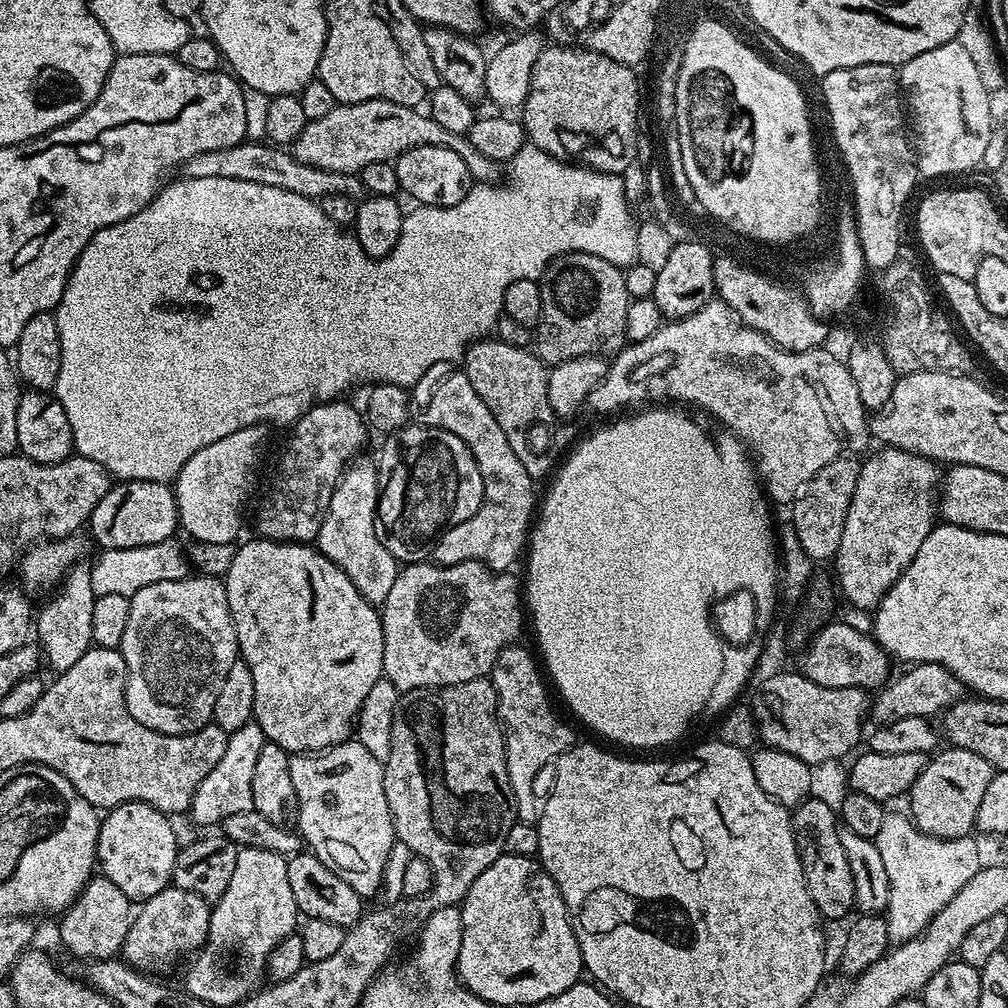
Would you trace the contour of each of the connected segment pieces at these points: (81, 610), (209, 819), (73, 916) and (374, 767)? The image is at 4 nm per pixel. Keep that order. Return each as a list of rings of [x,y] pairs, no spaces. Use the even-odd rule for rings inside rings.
[[[81,562],[64,575],[62,583],[47,597],[44,609],[34,616],[34,636],[46,664],[59,674],[70,670],[88,648],[93,647],[94,602],[97,594],[91,588],[91,567]]]
[[[255,722],[242,726],[229,735],[226,754],[222,754],[218,766],[206,774],[202,786],[198,786],[192,799],[190,817],[194,823],[219,825],[230,814],[242,814],[253,808],[254,765],[258,762],[258,753],[265,743],[264,731]]]
[[[103,874],[93,875],[84,889],[80,891],[75,902],[65,908],[59,917],[59,920],[61,919],[60,940],[74,955],[82,956],[86,962],[119,957],[126,942],[126,934],[132,925],[133,915],[133,901],[128,900],[126,894],[122,894],[122,890],[118,890],[118,886],[114,886],[114,882],[107,880]]]
[[[354,738],[343,740],[333,748],[325,748],[315,754],[296,754],[290,762],[290,779],[298,796],[298,831],[307,851],[317,856],[325,866],[330,866],[342,882],[354,886],[362,898],[369,898],[381,891],[382,874],[386,870],[386,858],[396,839],[396,831],[390,818],[390,806],[384,789],[384,766],[374,758],[362,742]]]

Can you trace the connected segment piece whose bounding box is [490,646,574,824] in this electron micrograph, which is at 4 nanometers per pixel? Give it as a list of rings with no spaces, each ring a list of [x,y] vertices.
[[[509,646],[500,651],[494,662],[490,679],[496,691],[496,714],[500,717],[500,729],[504,732],[504,753],[506,754],[506,770],[512,787],[512,802],[516,805],[516,819],[521,824],[536,824],[538,820],[538,800],[536,804],[536,779],[544,767],[551,765],[574,743],[572,728],[552,709],[552,700],[548,697],[549,685],[542,675],[541,665],[537,657],[521,646]]]

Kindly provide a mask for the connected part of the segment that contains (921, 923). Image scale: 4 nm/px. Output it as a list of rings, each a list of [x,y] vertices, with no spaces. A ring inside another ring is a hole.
[[[887,813],[874,840],[885,864],[887,881],[890,882],[890,898],[884,917],[888,941],[894,946],[905,944],[924,932],[939,910],[948,905],[950,899],[957,896],[958,890],[962,890],[982,868],[973,835],[939,839],[920,832],[911,819],[902,814]]]

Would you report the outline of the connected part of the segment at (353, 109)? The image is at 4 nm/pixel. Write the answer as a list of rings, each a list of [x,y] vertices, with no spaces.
[[[389,100],[337,104],[330,114],[308,121],[302,134],[298,134],[298,138],[290,145],[290,153],[298,162],[317,167],[318,170],[359,174],[362,166],[369,162],[395,161],[406,150],[429,144],[454,150],[466,162],[473,181],[493,183],[497,179],[497,163],[474,150],[467,135],[450,134],[450,130],[434,122],[432,115],[420,111],[419,107],[398,106],[398,102]]]

